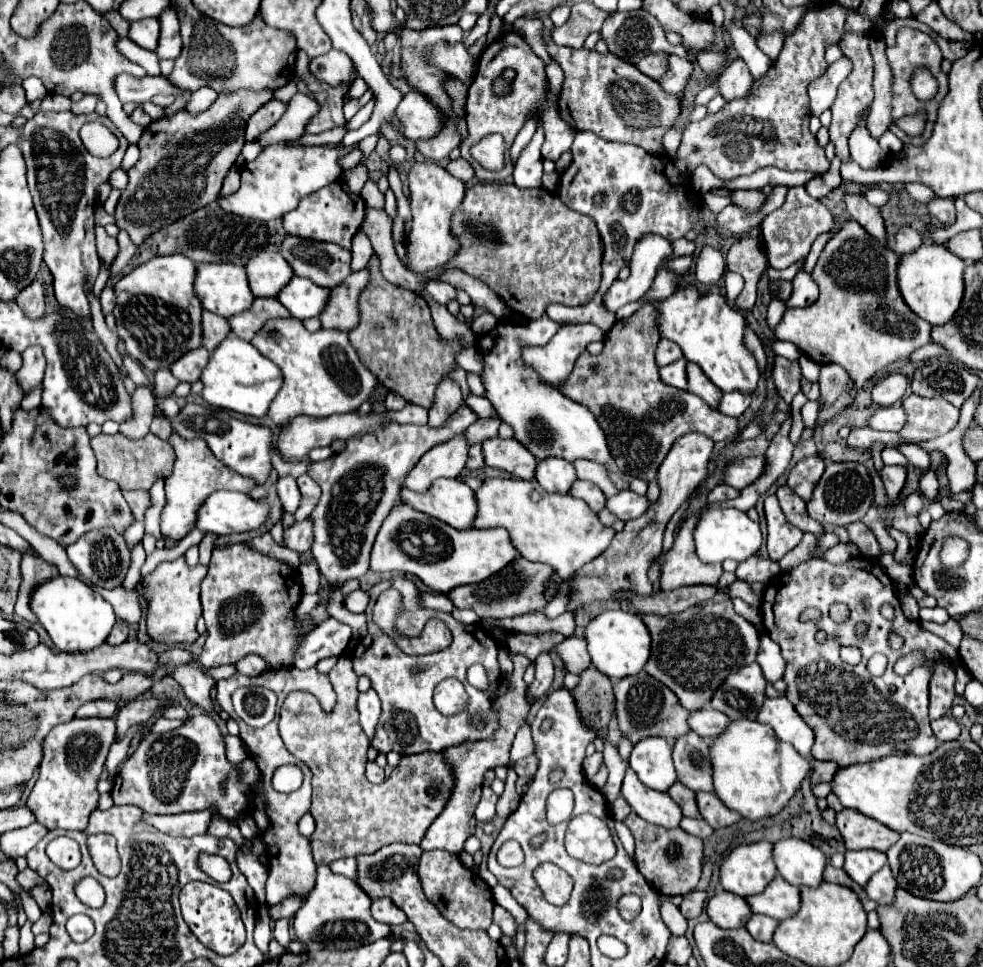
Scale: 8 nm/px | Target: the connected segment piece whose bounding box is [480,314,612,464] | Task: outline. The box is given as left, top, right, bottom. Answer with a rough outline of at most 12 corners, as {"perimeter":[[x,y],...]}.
{"perimeter":[[560,322],[480,338],[488,400],[536,460],[612,462],[588,406],[520,362]]}

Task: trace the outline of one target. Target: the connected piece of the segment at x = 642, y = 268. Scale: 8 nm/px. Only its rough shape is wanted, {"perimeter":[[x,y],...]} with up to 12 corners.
{"perimeter":[[656,234],[634,248],[630,278],[616,280],[604,308],[616,312],[644,296],[672,244]]}

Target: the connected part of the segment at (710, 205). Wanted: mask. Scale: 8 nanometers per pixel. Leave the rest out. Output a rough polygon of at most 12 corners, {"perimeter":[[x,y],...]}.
{"perimeter":[[702,194],[702,206],[718,214],[728,204],[728,196]]}

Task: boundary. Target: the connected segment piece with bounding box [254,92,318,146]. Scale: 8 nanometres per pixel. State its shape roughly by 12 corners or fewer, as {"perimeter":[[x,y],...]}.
{"perimeter":[[296,92],[280,122],[254,142],[270,146],[300,138],[316,114],[314,98]]}

